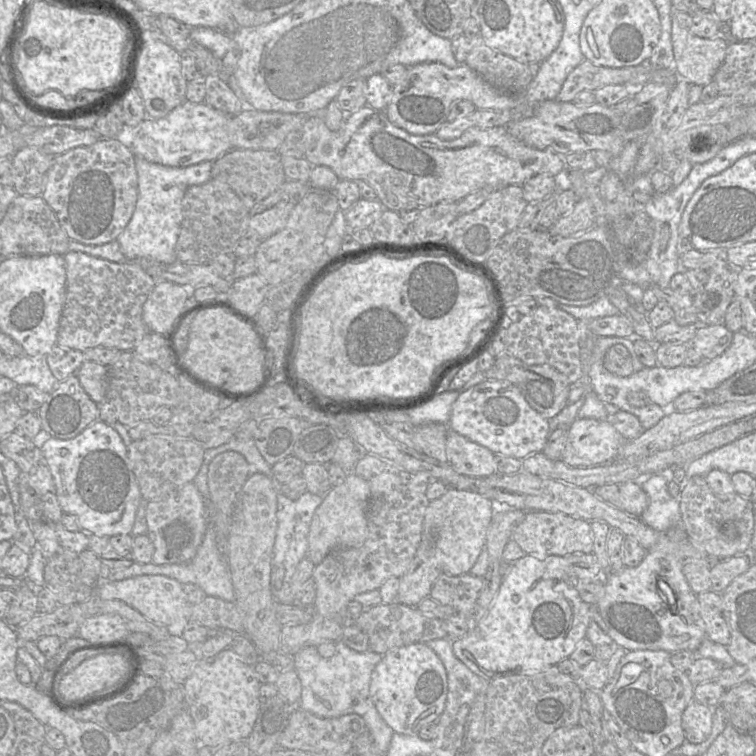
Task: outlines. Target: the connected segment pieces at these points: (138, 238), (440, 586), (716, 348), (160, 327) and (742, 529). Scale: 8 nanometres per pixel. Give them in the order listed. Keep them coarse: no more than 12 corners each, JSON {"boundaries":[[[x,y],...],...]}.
{"boundaries":[[[135,157],[138,199],[116,241],[69,250],[115,263],[172,264],[188,188],[213,162]],[[441,573],[428,597],[473,615],[482,577]],[[725,324],[700,326],[691,345],[707,359],[720,356],[734,333]],[[157,281],[143,304],[148,331],[165,336],[185,308],[183,286]],[[705,477],[679,495],[687,537],[719,560],[749,553],[754,504]]]}

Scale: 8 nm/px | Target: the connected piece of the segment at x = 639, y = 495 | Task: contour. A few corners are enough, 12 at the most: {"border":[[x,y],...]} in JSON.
{"border":[[638,482],[598,486],[601,500],[640,517],[649,498]]}

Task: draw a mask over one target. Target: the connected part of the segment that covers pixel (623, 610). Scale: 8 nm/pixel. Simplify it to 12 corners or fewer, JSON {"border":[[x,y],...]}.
{"border":[[647,550],[604,580],[595,621],[627,651],[695,652],[697,594]]}

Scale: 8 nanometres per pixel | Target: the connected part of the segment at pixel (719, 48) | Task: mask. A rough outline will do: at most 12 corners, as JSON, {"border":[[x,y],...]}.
{"border":[[672,7],[674,70],[690,85],[713,81],[729,41],[693,35]]}

